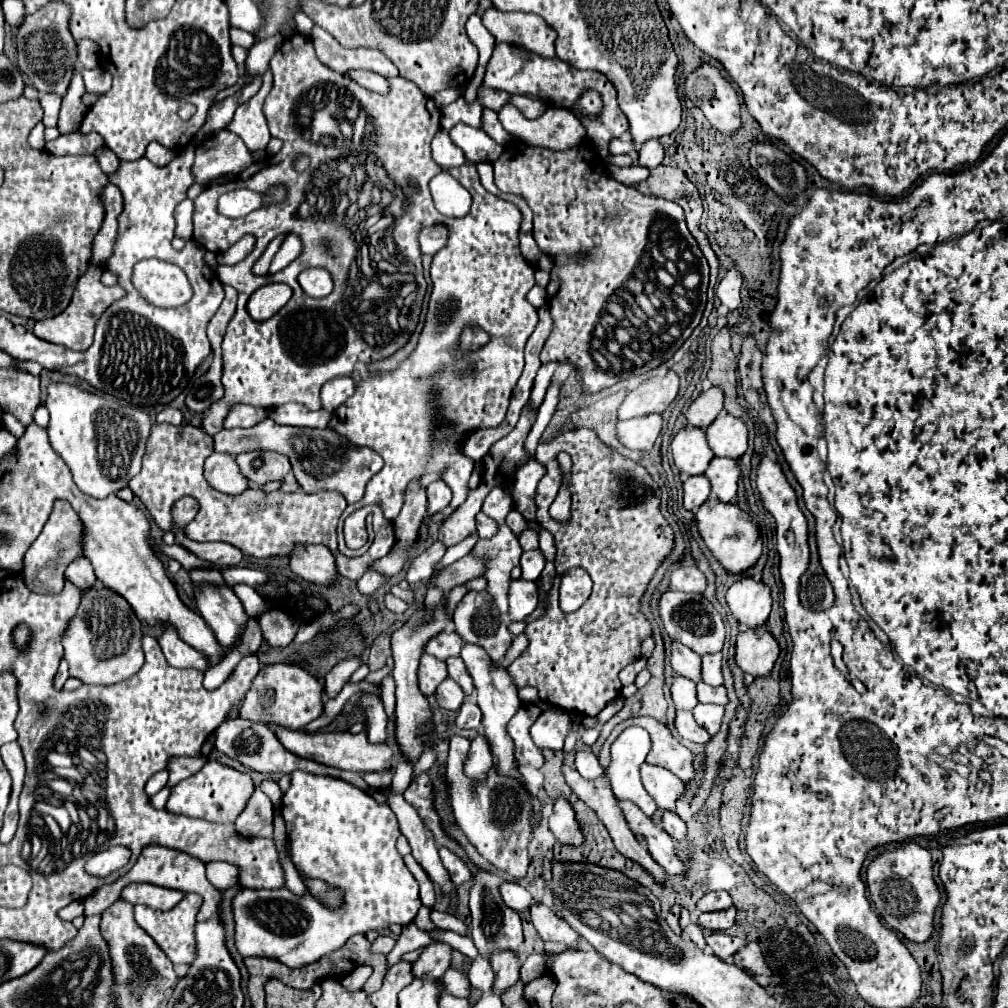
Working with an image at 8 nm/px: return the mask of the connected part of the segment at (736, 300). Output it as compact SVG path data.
M730 269L718 285L716 295L720 303L726 305L730 311L734 311L740 305L740 285L742 285L742 275L738 269Z

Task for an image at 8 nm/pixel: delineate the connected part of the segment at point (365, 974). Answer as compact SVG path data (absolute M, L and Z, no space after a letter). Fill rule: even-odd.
M367 965L356 967L351 973L352 983L354 988L346 988L348 991L356 991L362 989L366 980L370 977L372 968Z

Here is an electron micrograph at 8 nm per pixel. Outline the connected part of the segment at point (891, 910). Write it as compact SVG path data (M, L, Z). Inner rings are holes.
M902 843L896 849L882 851L868 865L866 883L876 913L890 929L916 943L924 943L932 935L934 911L940 903L940 893L932 879L932 859L926 849L916 843Z

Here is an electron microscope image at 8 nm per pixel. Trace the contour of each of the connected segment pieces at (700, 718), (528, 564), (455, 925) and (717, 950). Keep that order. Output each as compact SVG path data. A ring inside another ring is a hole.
M698 703L692 713L694 713L696 723L700 727L704 727L710 735L714 735L718 731L718 727L720 727L720 721L722 721L722 715L724 715L724 707L722 705L702 705L702 703Z
M540 549L536 551L526 551L520 557L520 569L522 569L522 577L536 581L544 569L544 555Z
M432 910L430 918L438 929L456 931L456 933L458 933L458 935L462 935L462 937L468 937L468 933L470 933L470 929L468 929L468 925L466 925L464 921L456 919L455 916L448 912Z
M708 933L706 935L706 943L710 945L712 953L720 959L728 959L730 955L734 955L740 947L746 945L744 939L738 939L738 937L730 937L726 933Z

